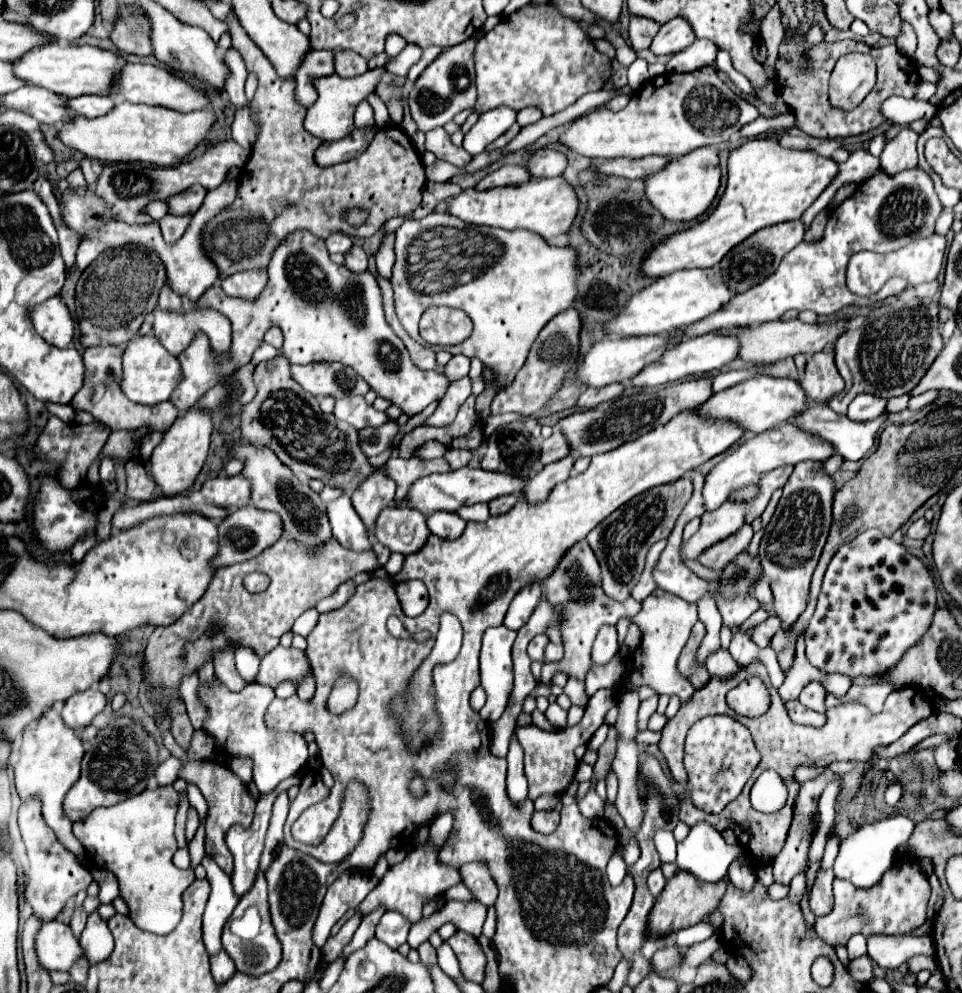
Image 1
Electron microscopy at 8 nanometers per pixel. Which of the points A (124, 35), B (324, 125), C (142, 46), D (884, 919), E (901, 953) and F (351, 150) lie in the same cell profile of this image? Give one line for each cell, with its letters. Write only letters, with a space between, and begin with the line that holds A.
A C
B
D
E
F

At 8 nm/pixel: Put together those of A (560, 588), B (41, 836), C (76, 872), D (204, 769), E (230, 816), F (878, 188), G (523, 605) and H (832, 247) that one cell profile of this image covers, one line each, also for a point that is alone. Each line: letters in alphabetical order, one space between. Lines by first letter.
A
B C
D E
F H
G

